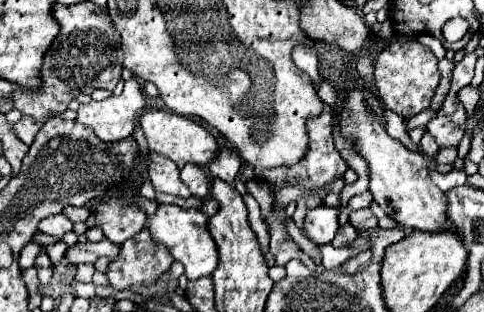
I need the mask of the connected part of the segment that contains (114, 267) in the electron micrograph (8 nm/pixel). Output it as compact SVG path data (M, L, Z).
M141 229L121 245L121 255L109 265L107 279L111 286L121 289L138 284L147 287L154 285L171 263L169 251L153 243L147 229Z

